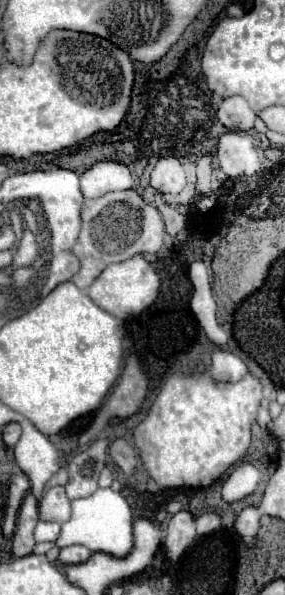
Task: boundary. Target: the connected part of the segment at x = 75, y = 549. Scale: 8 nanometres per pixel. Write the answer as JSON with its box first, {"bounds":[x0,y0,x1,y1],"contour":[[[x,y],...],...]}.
{"bounds":[59,546,91,564],"contour":[[[65,546],[59,550],[59,562],[61,564],[81,564],[85,560],[89,560],[91,550],[85,546]]]}

